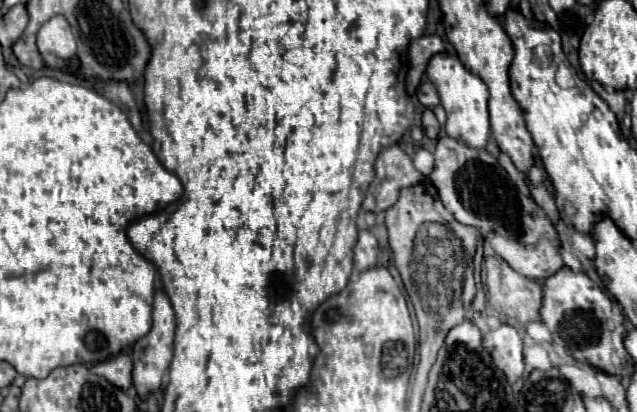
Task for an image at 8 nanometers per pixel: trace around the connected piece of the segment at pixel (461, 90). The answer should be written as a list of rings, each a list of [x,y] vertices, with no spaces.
[[[449,52],[435,54],[429,60],[427,76],[433,82],[433,86],[437,88],[441,106],[447,112],[447,124],[445,124],[447,136],[451,136],[471,148],[485,148],[485,144],[489,140],[489,110],[487,110],[489,92],[487,92],[485,82],[479,76],[475,76],[473,72],[469,72],[461,64],[457,54],[449,54]]]

